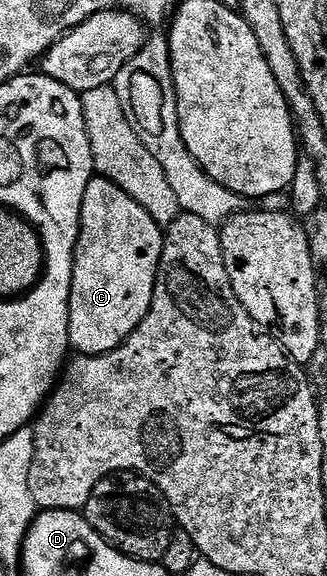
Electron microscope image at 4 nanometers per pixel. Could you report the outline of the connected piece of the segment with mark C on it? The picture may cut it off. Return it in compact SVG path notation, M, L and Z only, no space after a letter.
M93 177L89 181L89 189L85 189L85 201L81 205L79 240L75 246L75 264L73 265L73 277L71 278L71 304L69 305L69 337L71 338L71 347L74 350L79 350L76 352L80 356L104 355L113 349L117 349L132 335L137 329L137 325L141 325L141 321L149 314L149 305L153 301L155 278L159 272L159 262L163 252L164 234L164 228L160 223L153 221L153 217L149 217L149 213L145 213L145 209L141 209L141 205L137 205L137 201L133 201L133 197L129 197L129 193L125 193L125 189L121 189L113 181L102 177Z

